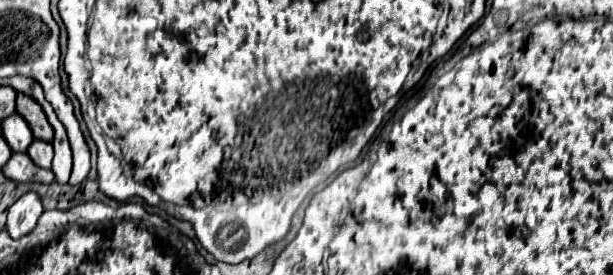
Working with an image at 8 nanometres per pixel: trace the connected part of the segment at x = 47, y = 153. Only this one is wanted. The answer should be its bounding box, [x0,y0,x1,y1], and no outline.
[27,140,53,168]

